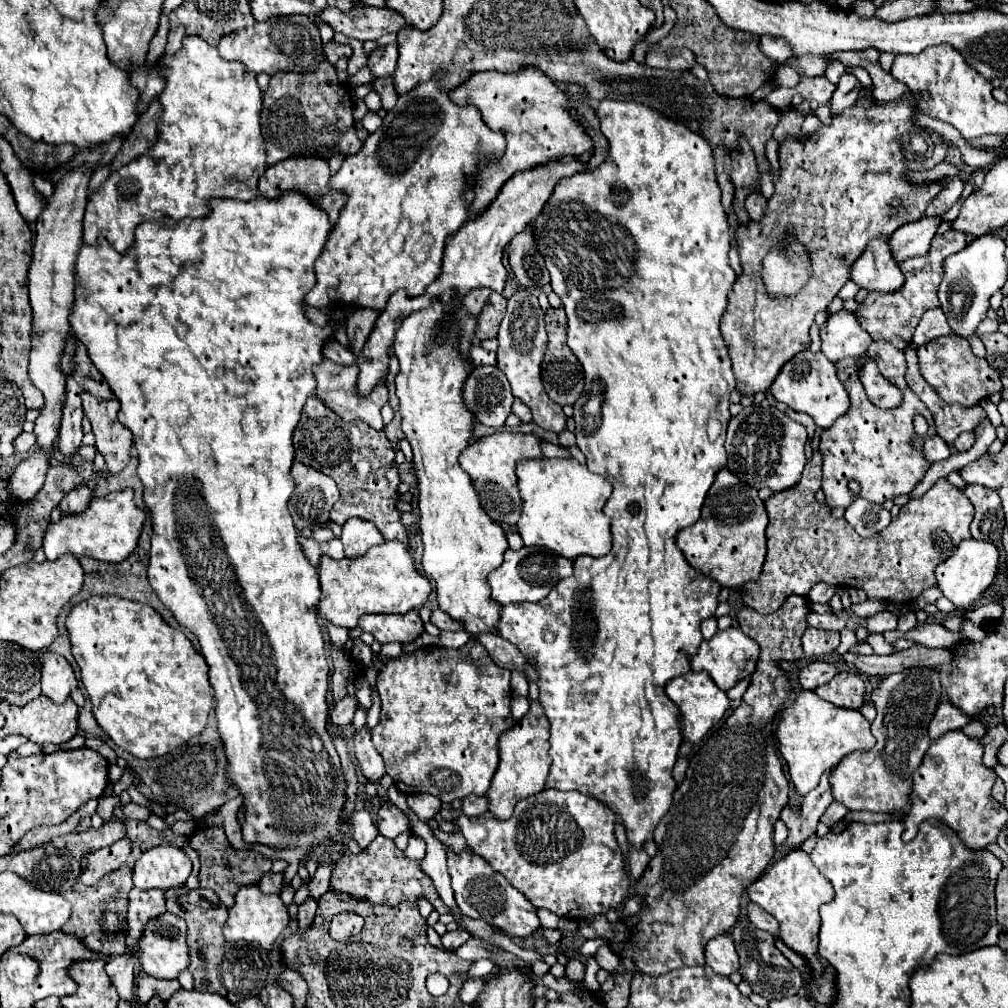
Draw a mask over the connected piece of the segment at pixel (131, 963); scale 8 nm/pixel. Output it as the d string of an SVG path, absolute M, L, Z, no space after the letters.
M113 955L105 965L119 997L127 1003L135 1003L135 959L131 955Z

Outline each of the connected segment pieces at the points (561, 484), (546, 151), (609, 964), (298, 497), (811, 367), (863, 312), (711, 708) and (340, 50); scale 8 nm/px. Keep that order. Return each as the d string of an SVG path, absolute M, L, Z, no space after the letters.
M573 457L567 459L523 459L517 461L517 487L523 499L521 519L517 521L519 535L525 545L539 545L575 559L579 555L603 557L611 551L609 519L603 515L603 505L611 495L611 483L599 477Z
M523 69L519 73L499 73L499 71L483 71L483 73L473 73L463 85L459 85L457 89L451 91L451 99L457 105L475 105L485 123L495 131L495 129L503 129L505 137L507 137L507 151L499 161L493 161L489 165L485 165L475 177L471 177L471 183L475 185L475 201L471 205L471 217L475 217L479 211L483 211L487 207L489 201L495 199L495 193L499 191L499 187L511 179L517 171L525 171L525 169L533 169L537 165L547 163L549 159L555 157L563 157L563 155L583 155L585 151L593 151L593 139L587 135L587 131L573 119L569 107L567 107L567 95L539 69Z
M603 945L603 947L597 951L595 957L597 957L599 967L605 969L605 971L613 971L613 969L617 969L617 965L619 965L619 957L617 957L607 945Z
M299 461L291 467L295 491L289 499L289 513L297 529L315 529L329 521L329 511L339 499L337 483L317 469Z
M807 349L807 351L797 353L791 361L787 361L779 377L771 385L771 395L777 401L783 401L785 405L789 405L793 411L811 415L815 425L821 429L831 427L837 421L837 417L845 415L849 409L849 395L845 387L841 385L841 381L837 381L835 365L821 351L811 353Z
M949 229L943 235L935 235L931 241L931 249L923 257L911 257L899 265L905 275L905 285L899 291L889 293L889 295L869 293L865 297L865 301L859 305L859 309L855 311L855 315L859 319L859 325L871 335L871 339L891 339L893 345L907 347L911 343L911 337L913 337L923 313L939 307L937 287L939 287L941 275L943 275L943 259L949 257L951 253L961 251L965 245L967 245L967 239L959 231Z
M689 671L687 675L675 677L667 683L665 687L669 699L679 707L681 715L683 715L683 739L697 743L705 737L705 733L725 715L725 711L729 709L729 699L725 695L725 691L721 691L709 677L709 673L695 673Z
M335 41L323 45L323 51L325 51L329 63L337 63L339 57L349 57L351 55L351 47L349 45L341 45L341 43L335 43Z

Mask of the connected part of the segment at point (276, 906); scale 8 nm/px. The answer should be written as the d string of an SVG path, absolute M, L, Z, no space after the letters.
M257 885L241 887L239 893L235 895L235 905L229 909L229 919L223 927L223 935L227 941L247 941L247 943L257 943L263 949L273 949L281 933L285 931L289 923L287 907L279 899L279 895L265 895L259 891Z

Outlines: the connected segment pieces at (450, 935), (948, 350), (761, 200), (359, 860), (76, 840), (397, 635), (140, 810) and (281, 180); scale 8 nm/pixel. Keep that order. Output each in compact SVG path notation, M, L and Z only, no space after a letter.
M465 929L447 931L447 933L441 937L441 941L443 941L443 945L445 945L447 949L457 949L459 945L463 945L463 943L469 941L469 939L471 939L471 933L467 933Z
M945 335L945 337L935 337L929 343L921 345L917 349L919 357L919 371L923 379L935 389L935 393L945 401L945 403L959 403L965 407L979 405L979 401L991 397L993 393L1003 391L1003 383L999 373L987 365L987 359L979 359L973 355L967 339L955 337L955 335Z
M751 193L747 197L747 203L745 205L747 205L747 211L749 211L751 219L757 221L767 211L767 197L763 197L761 193Z
M375 837L367 849L359 855L343 855L333 869L331 875L331 891L345 893L355 899L371 901L373 905L399 905L403 901L419 901L427 899L433 909L443 915L451 913L451 909L441 901L431 877L423 873L419 859L409 859L405 851L397 849L397 845L387 837Z
M109 821L101 829L91 827L87 831L73 831L69 835L61 835L47 841L45 845L55 845L55 849L67 849L71 855L75 855L77 861L81 861L87 853L107 847L121 837L123 837L123 825L119 821Z
M415 609L405 615L367 615L359 619L359 627L379 643L411 643L423 633L423 621Z
M127 803L127 805L121 805L121 811L125 815L125 819L147 819L151 815L149 809L141 807L141 805L135 805L135 803Z
M289 157L287 161L279 161L271 167L267 167L265 175L259 179L259 191L261 191L261 195L271 197L271 199L279 197L283 191L291 191L291 189L307 193L317 205L321 205L327 211L331 225L335 225L337 217L347 201L347 195L331 189L329 179L331 179L331 171L329 171L327 159L323 159L323 157Z

